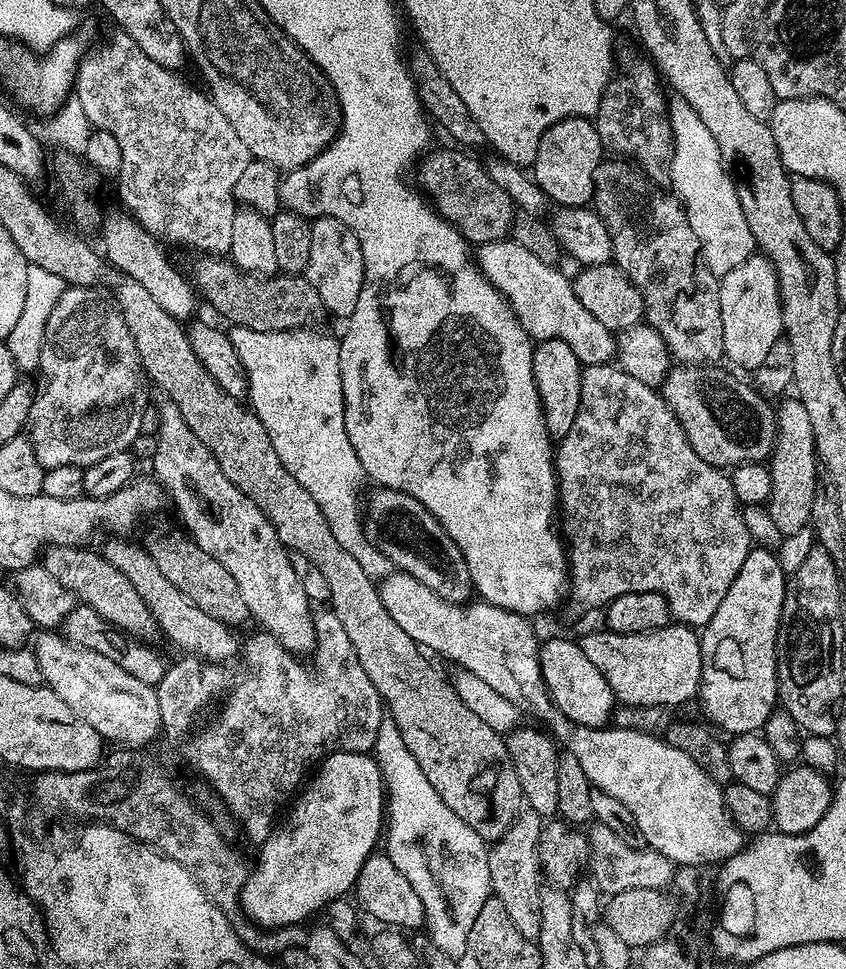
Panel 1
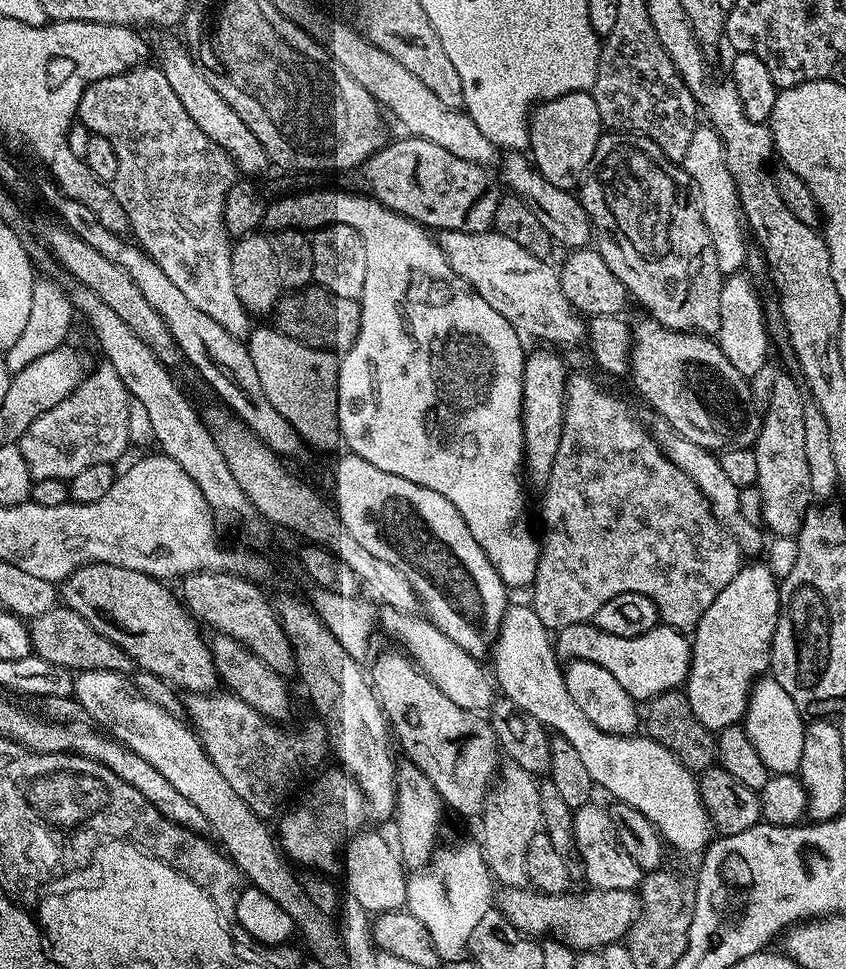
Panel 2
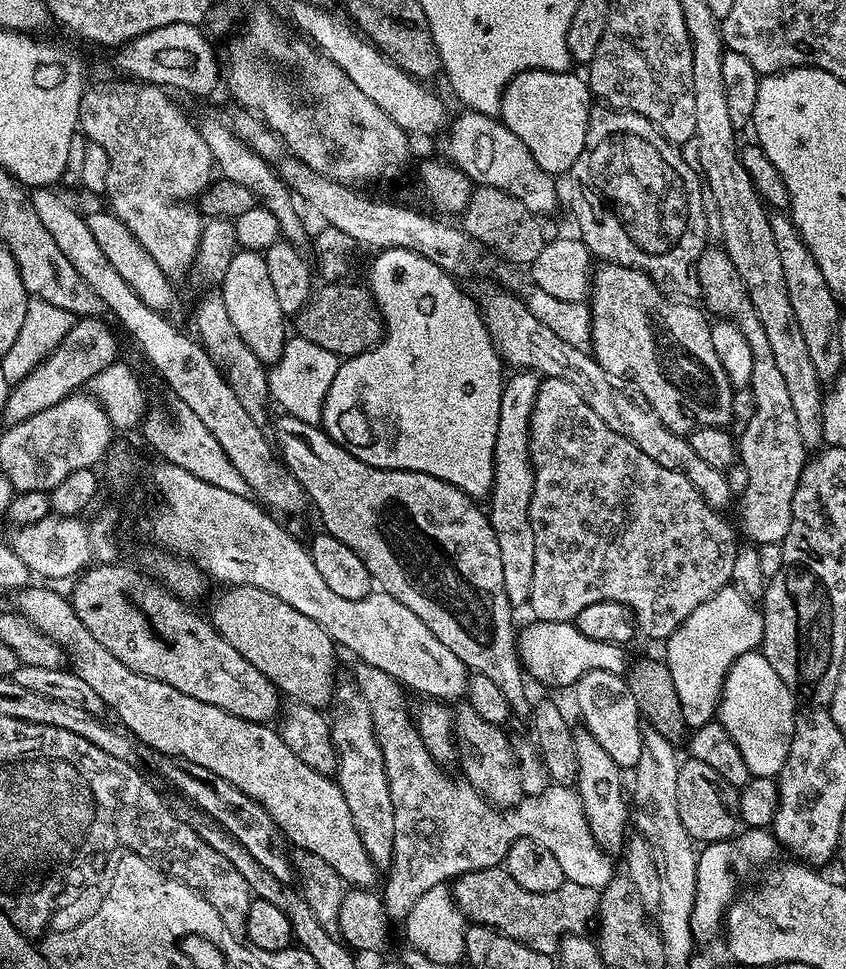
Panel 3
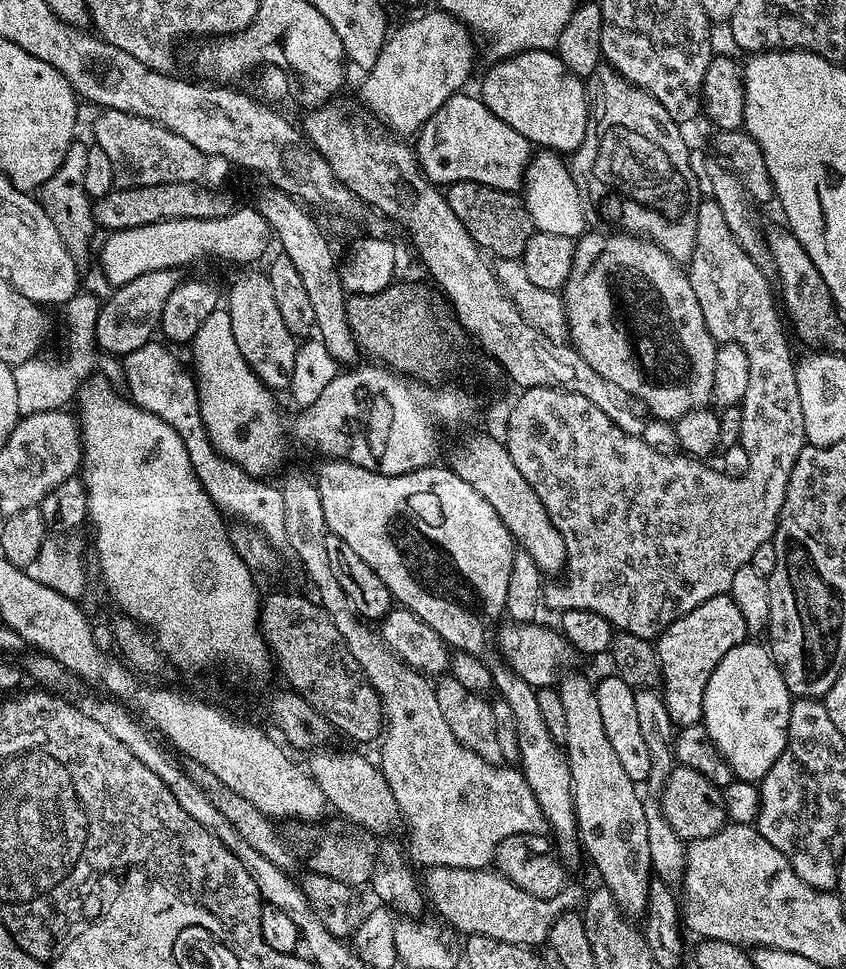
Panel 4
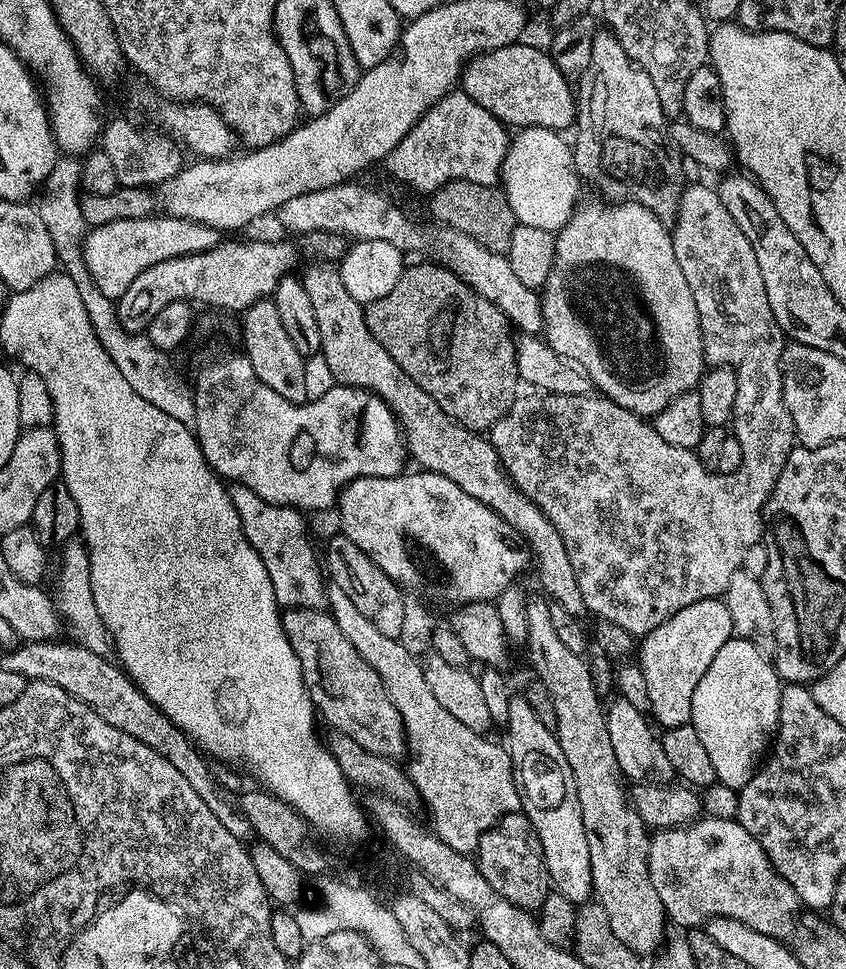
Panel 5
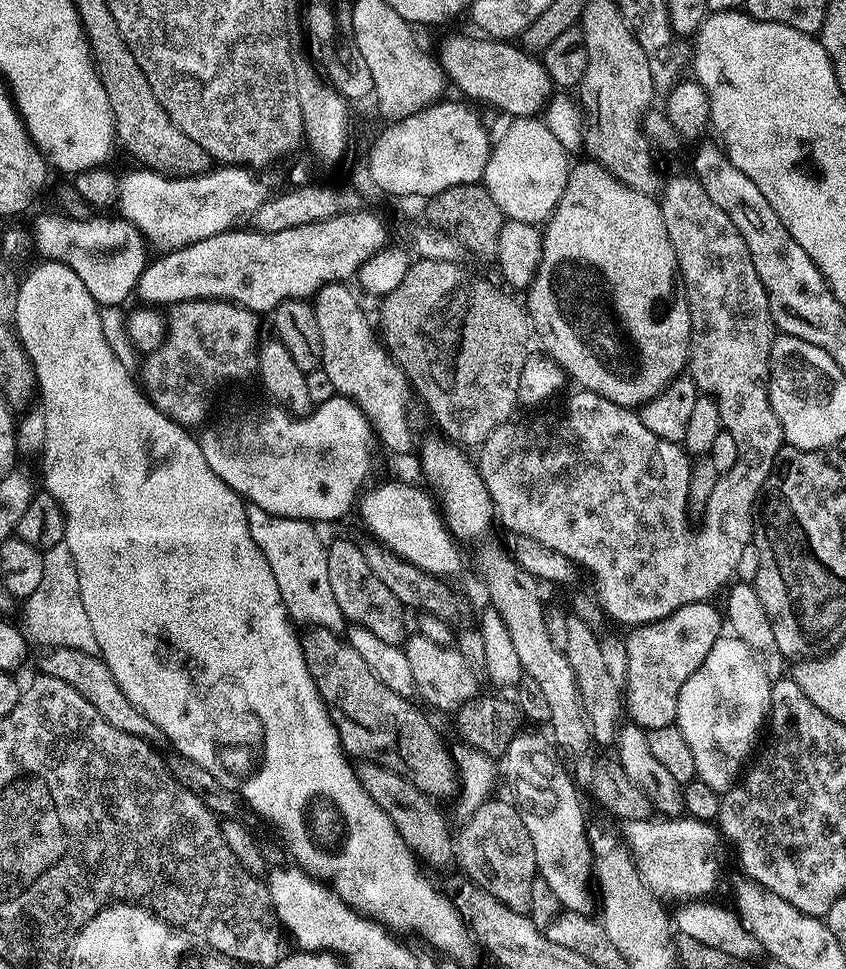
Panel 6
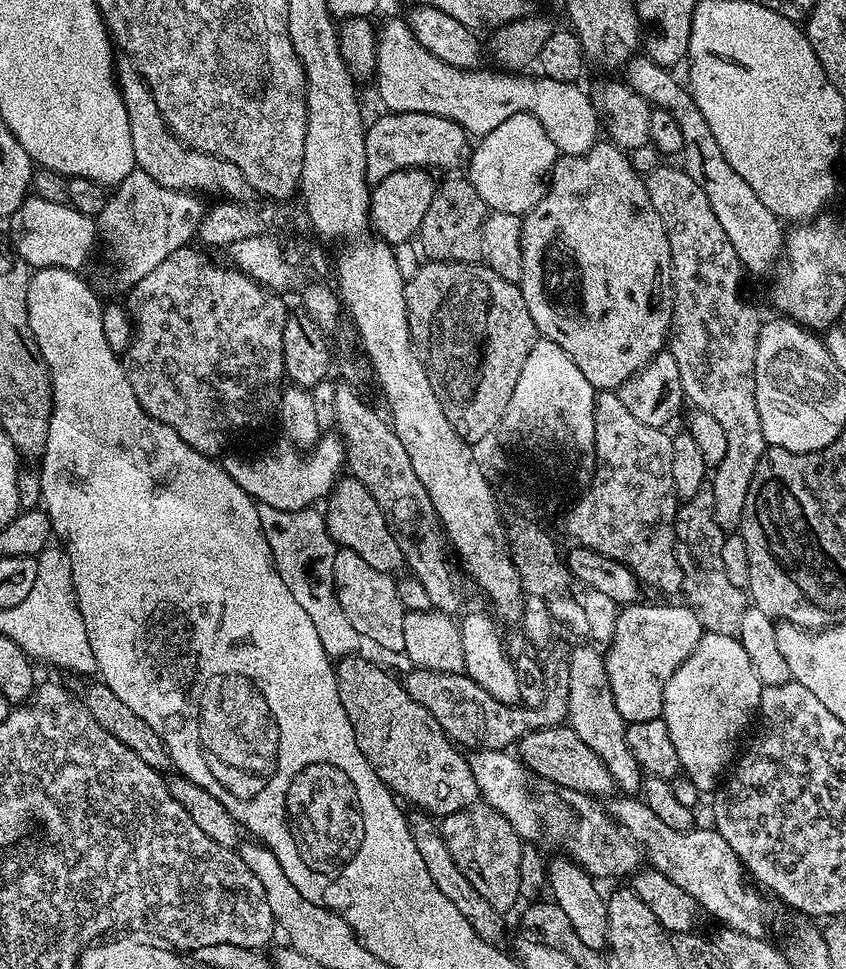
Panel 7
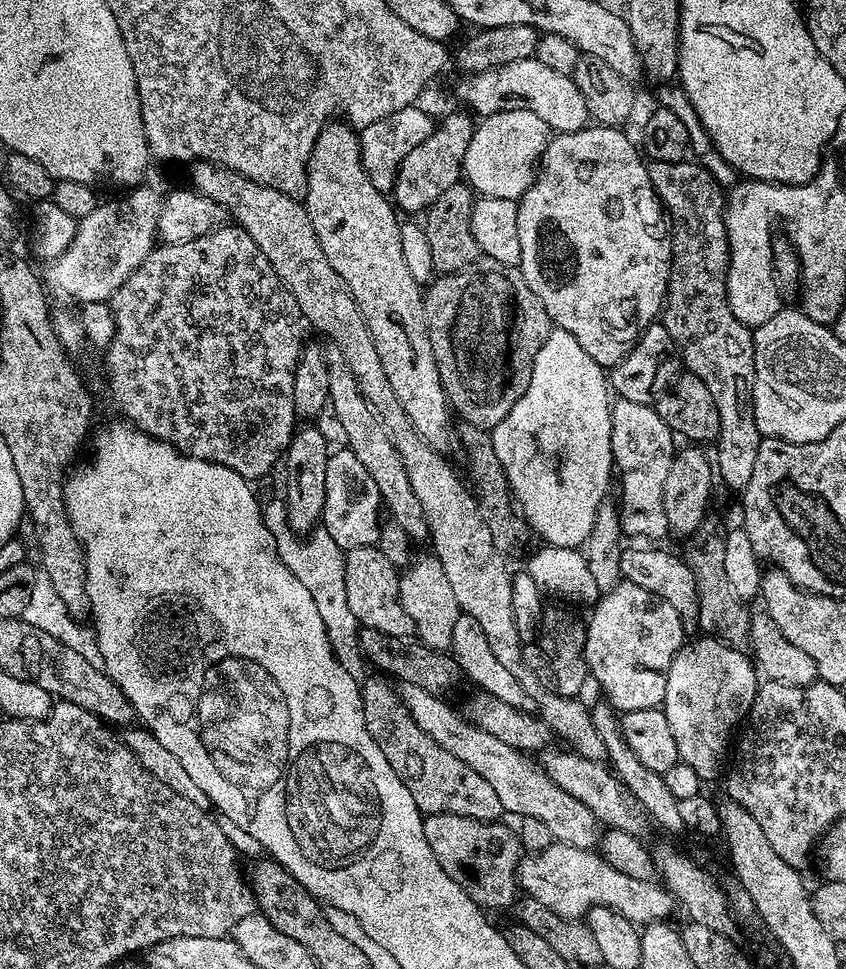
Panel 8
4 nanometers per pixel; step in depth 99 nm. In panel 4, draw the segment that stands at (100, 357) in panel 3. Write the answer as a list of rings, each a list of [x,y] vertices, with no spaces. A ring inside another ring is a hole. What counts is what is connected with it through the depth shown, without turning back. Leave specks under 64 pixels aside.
[[[170,268],[150,270],[134,282],[119,285],[112,297],[105,299],[100,305],[96,328],[96,347],[105,352],[117,352],[120,358],[138,350],[143,344],[151,341],[157,335],[162,309],[166,306],[166,298],[174,294],[180,285],[182,276],[179,271]]]

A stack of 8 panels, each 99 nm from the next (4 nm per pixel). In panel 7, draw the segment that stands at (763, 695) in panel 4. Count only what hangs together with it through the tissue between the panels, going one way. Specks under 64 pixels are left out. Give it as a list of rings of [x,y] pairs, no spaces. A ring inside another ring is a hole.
[[[707,631],[703,633],[701,640],[694,646],[688,660],[666,682],[662,718],[670,730],[670,738],[674,742],[674,746],[678,750],[683,773],[690,778],[690,782],[694,782],[694,786],[702,794],[714,791],[716,783],[718,783],[718,788],[722,777],[729,771],[738,752],[736,739],[743,734],[744,727],[748,723],[748,727],[753,723],[754,717],[757,715],[760,707],[761,687],[750,655],[740,645],[737,637]]]

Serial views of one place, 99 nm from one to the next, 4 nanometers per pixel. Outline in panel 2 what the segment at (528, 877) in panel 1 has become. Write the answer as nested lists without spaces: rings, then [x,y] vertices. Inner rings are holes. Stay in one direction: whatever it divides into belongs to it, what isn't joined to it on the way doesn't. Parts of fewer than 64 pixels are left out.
[[[511,762],[499,765],[498,779],[488,789],[488,796],[484,799],[484,833],[478,837],[478,843],[484,854],[484,861],[488,863],[488,871],[492,873],[493,881],[505,888],[522,888],[528,884],[526,874],[526,846],[530,846],[530,838],[534,838],[541,831],[542,811],[539,810],[539,785],[533,773],[527,772]]]

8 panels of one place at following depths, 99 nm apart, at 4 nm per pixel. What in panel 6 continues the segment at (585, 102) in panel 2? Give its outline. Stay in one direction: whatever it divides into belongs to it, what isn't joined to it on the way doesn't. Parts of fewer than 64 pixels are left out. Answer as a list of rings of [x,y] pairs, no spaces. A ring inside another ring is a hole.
[[[479,35],[448,36],[441,42],[438,61],[445,77],[464,95],[494,104],[500,111],[509,112],[509,117],[536,116],[554,92],[543,63],[515,43]]]

